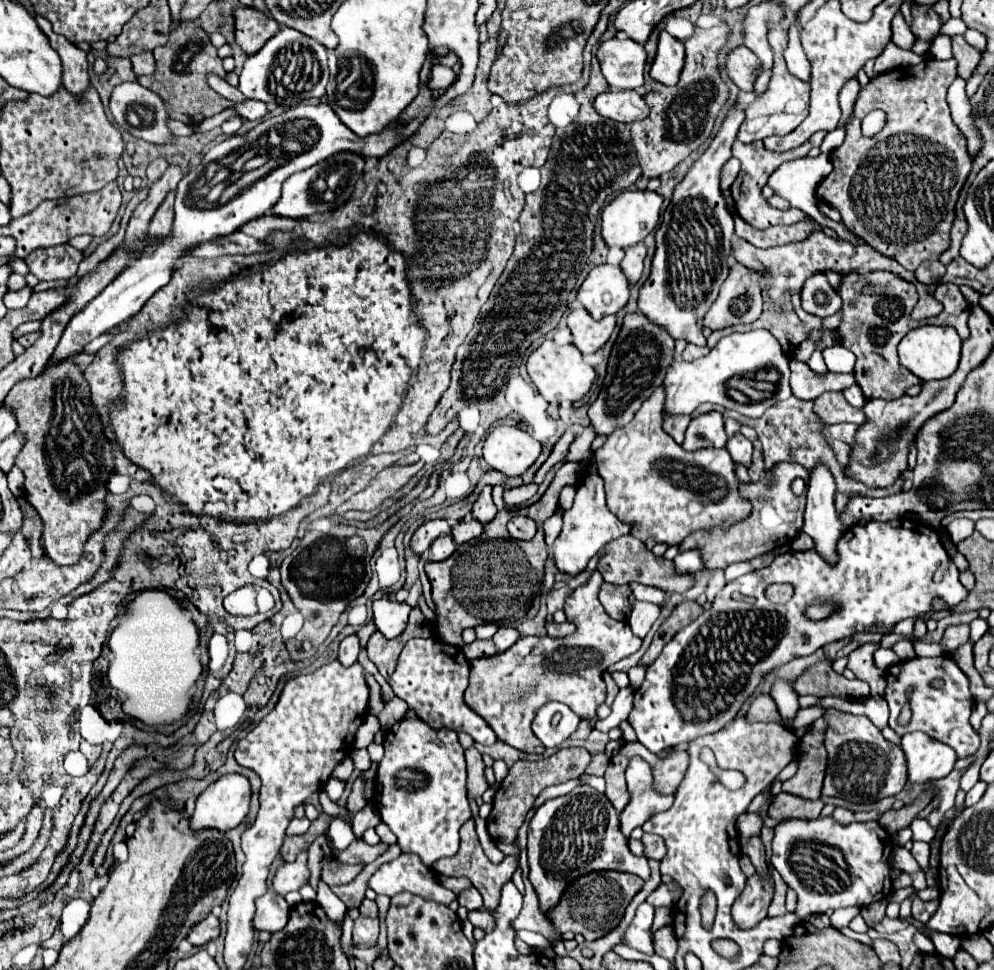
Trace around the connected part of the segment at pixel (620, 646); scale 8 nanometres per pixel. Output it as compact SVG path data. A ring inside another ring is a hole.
M594 571L594 575L590 577L590 581L582 587L578 587L564 605L564 613L566 619L572 621L576 625L576 631L568 637L562 639L552 639L552 637L520 637L510 649L494 655L494 657L484 657L484 659L476 659L472 661L470 667L470 685L466 689L466 703L476 709L476 713L494 729L494 733L498 735L500 741L512 745L514 749L520 749L524 753L544 753L544 747L540 743L540 739L532 733L530 725L532 719L536 715L536 711L548 703L548 701L558 701L568 705L576 715L582 720L589 720L596 717L596 709L598 705L604 703L606 699L606 685L602 679L602 673L614 665L616 661L636 653L642 645L642 639L636 637L628 623L620 623L616 619L612 619L602 603L598 601L598 587L602 585L602 575L598 571Z

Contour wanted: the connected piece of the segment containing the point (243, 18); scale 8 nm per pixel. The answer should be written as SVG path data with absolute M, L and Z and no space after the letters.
M236 9L236 43L254 55L264 43L280 31L280 25L256 9Z

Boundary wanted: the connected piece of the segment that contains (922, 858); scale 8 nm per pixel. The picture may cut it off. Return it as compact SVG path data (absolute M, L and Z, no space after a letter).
M914 841L912 855L914 855L914 859L918 863L928 863L930 861L930 845L928 843L920 843L920 841Z

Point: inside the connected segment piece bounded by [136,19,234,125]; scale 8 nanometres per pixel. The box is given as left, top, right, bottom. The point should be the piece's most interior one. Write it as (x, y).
(182, 65)

